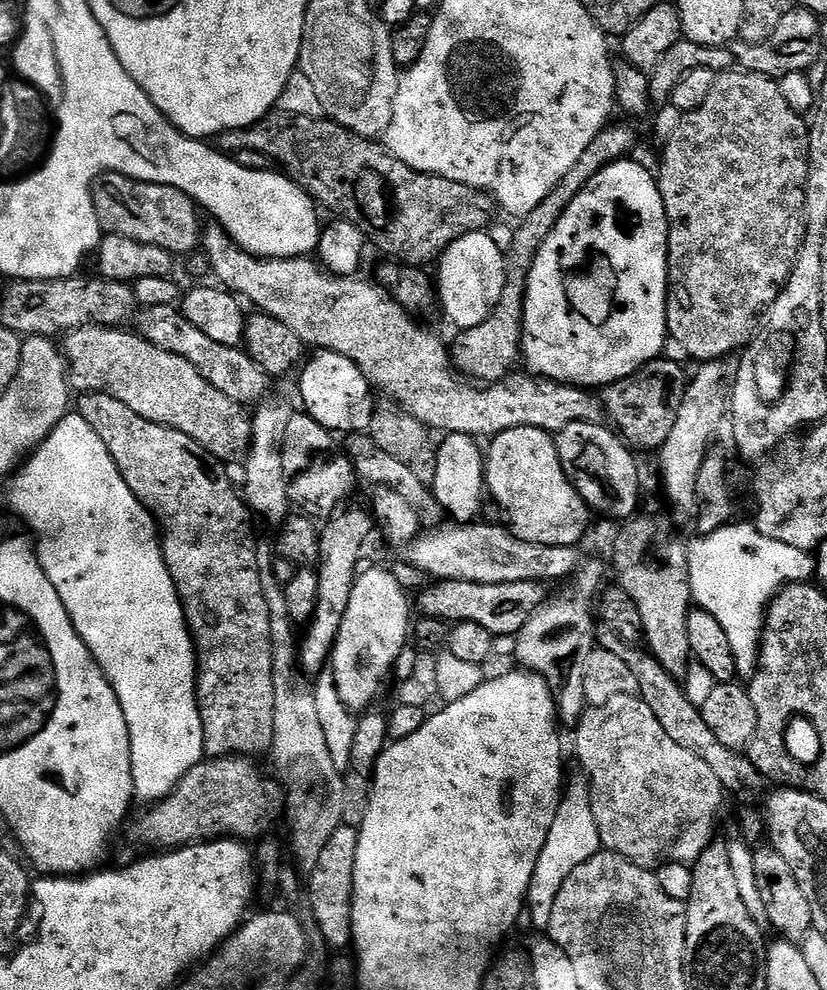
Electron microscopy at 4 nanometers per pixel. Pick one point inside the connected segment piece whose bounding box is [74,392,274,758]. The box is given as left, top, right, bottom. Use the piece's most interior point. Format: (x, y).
(206, 527)

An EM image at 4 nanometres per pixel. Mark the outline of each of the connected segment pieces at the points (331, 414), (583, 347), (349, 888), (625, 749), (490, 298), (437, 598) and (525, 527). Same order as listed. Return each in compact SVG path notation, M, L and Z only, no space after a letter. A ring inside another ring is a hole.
M315 349L311 354L303 363L300 374L300 398L305 413L332 434L340 432L342 436L348 436L367 433L376 405L368 379L345 355L324 349Z
M633 158L616 160L610 166L606 166L566 206L566 214L558 218L558 226L550 230L550 238L542 242L542 250L538 250L538 258L534 258L534 266L530 270L528 289L524 295L524 342L522 345L522 360L529 373L536 376L544 376L548 380L557 380L560 384L575 384L589 390L599 389L605 384L613 384L615 380L626 378L634 374L644 364L657 359L663 350L664 340L668 335L668 323L666 322L666 306L668 305L668 219L662 202L660 186L655 175L652 176Z
M342 823L327 839L317 864L307 873L308 908L320 936L332 948L344 950L352 944L352 903L354 902L354 858L358 858L359 831Z
M639 695L610 698L610 702L597 708L585 707L574 732L576 756L592 790L594 822L598 822L601 845L649 870L665 862L695 864L717 839L716 819L724 808L726 797L726 789L722 782L718 782L718 774L714 774L698 754L690 754L690 750L672 741Z
M487 231L467 232L444 251L438 261L438 304L444 307L453 329L469 328L486 322L490 310L498 306L498 298L502 298L502 286L506 286L504 253L494 244L494 239Z
M436 580L419 589L420 608L430 620L443 620L453 625L478 623L494 637L515 636L530 622L530 618L544 605L550 592L541 582L462 582Z
M511 428L491 437L489 444L492 445L486 448L484 465L486 488L491 499L493 496L500 503L512 535L522 542L534 542L538 546L577 547L588 532L590 509L562 470L555 439L541 428Z

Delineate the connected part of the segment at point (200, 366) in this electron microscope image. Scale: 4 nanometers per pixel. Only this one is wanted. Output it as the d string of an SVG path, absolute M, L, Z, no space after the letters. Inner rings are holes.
M171 304L144 308L139 316L141 328L139 331L145 339L154 346L190 362L194 369L210 382L210 385L222 391L228 398L232 398L234 402L243 406L256 406L269 395L267 392L270 376L251 359L243 347L222 346L222 342L213 342L210 338L206 338L206 334L202 334L202 330L194 326L194 322L186 319Z

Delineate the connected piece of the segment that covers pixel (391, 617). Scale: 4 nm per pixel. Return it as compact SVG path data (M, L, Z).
M387 567L361 571L356 577L356 585L350 594L350 606L346 606L340 633L336 635L336 645L332 648L330 671L337 686L338 698L356 714L371 709L379 698L384 683L393 675L395 660L410 640L410 620L408 624L409 593L400 588L394 574Z

